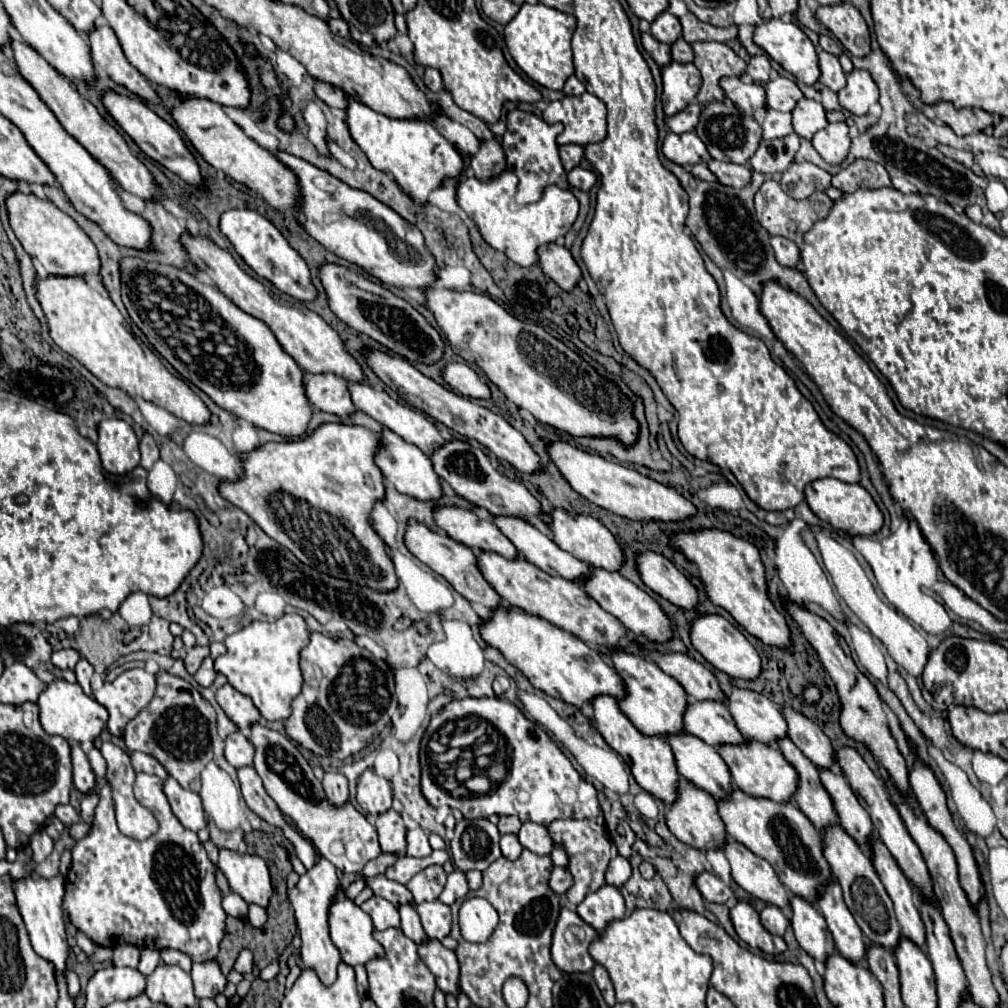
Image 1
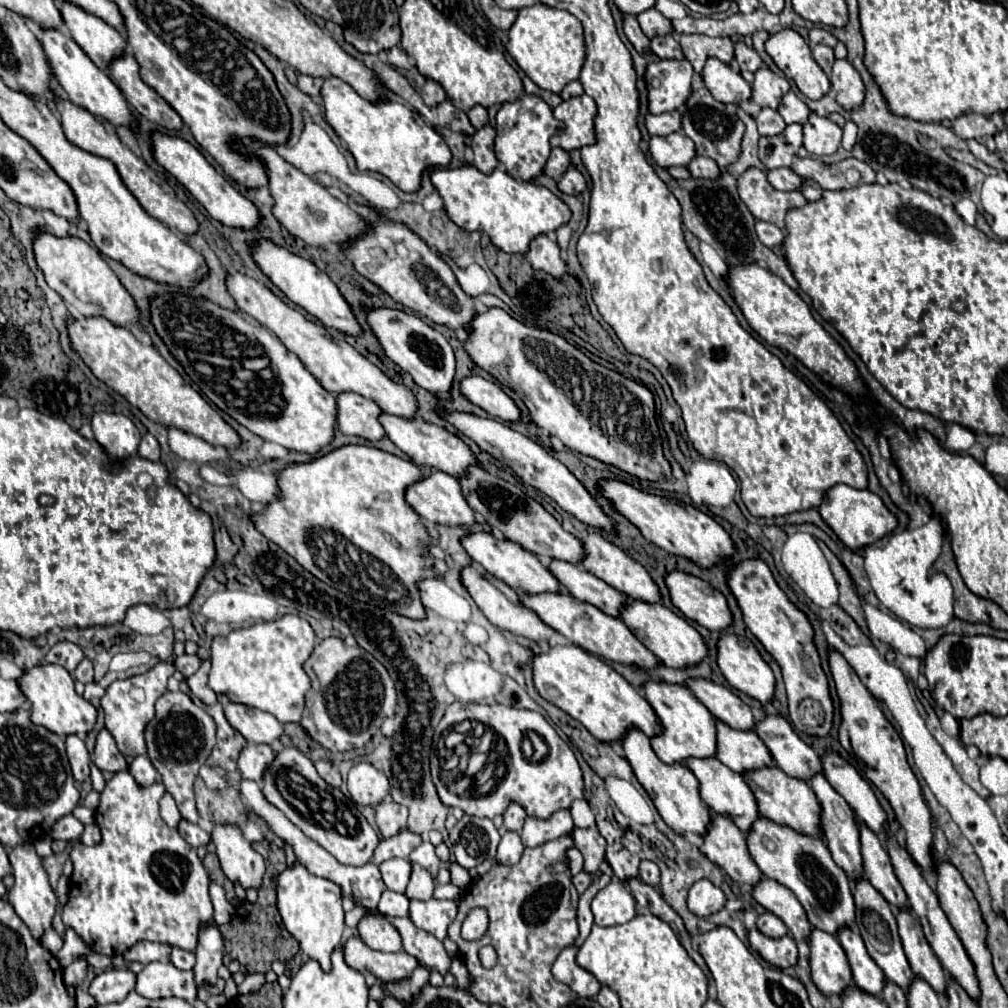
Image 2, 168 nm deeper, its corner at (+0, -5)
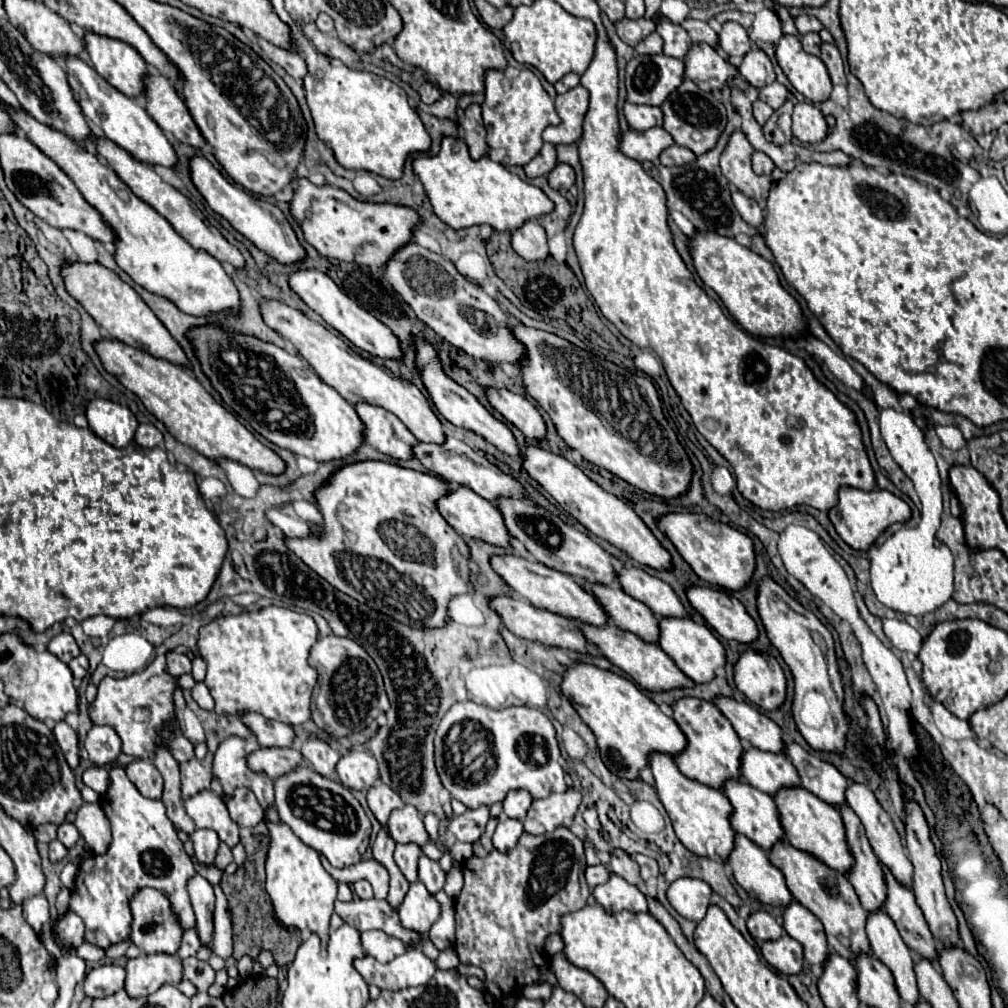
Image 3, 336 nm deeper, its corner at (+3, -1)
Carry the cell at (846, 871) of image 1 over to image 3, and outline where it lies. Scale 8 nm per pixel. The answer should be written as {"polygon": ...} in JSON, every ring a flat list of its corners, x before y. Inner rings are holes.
{"polygon":[[878,910,878,914,870,914,866,924,866,934,870,938,874,956,882,964,886,964,894,974,900,998,908,1006,916,1006,920,1000,920,992,916,986,914,958,910,948,900,938,892,918,884,910]]}

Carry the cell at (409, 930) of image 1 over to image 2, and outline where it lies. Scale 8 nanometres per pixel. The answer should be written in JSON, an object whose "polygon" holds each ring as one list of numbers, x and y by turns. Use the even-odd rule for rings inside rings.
{"polygon":[[385,890,377,908,379,908,379,912,393,916,393,918,409,918,409,898,399,892]]}

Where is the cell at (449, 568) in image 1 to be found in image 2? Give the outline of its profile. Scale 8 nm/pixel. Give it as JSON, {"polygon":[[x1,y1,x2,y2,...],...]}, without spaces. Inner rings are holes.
{"polygon":[[471,562,471,564,467,564,465,568,461,568,459,580,461,580,461,584,467,588,469,596,475,600,475,604,479,606,479,610,481,610,481,612,487,616,487,620,489,620,491,624,495,624,497,628,509,630,509,632,513,632,513,634,525,636,525,638,535,640,535,642,547,642,547,640,551,638,553,630,551,630,549,626,545,626,545,624,537,618,537,614,533,614,531,610,527,610,525,606,519,604,517,592,515,592,511,586,507,586,503,580,499,580,499,578,491,576,489,572,485,572,479,564]]}

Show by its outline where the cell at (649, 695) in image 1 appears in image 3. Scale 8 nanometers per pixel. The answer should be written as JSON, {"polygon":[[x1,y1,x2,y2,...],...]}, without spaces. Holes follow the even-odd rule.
{"polygon":[[682,698,674,704,674,720,682,728,688,738,688,746,682,754,674,756,674,762,682,770,684,776,706,784,718,792,724,792,724,782,740,780,740,760,744,754,744,746,732,728,730,720,712,704,700,698]]}

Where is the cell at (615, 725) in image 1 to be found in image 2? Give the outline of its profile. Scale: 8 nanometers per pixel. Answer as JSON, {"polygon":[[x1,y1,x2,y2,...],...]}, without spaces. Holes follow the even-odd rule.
{"polygon":[[629,728,625,732,625,736,621,738,621,746,625,750,625,758,629,760,639,784,645,788,645,792,651,796,659,816,665,820,665,824,669,828,673,828,677,834,683,832,693,832,693,834,705,834,707,824,709,824,709,808,705,808,705,804,699,798,699,790,697,790,697,778,693,776,693,772,675,762,675,764,665,764,661,762,651,746,649,746,649,738,637,730,637,728]]}

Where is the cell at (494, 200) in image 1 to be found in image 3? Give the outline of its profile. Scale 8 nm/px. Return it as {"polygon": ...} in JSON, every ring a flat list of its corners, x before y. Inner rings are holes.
{"polygon":[[444,136,440,152,436,156,414,158,412,168,414,174,420,178,426,196,430,198,430,204,434,204,436,216,454,230,474,224,490,224,498,232,512,232,526,220,538,218,554,210,554,204,540,188,508,172,502,164,492,162,488,156,472,160,468,154,468,146,462,138]]}

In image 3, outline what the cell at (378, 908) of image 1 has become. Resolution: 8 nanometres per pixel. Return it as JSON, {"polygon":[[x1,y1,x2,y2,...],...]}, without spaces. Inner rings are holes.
{"polygon":[[382,930,362,932,362,946,364,946,366,954,374,956,380,962,390,962,410,948,406,942,392,938,388,934,384,934]]}

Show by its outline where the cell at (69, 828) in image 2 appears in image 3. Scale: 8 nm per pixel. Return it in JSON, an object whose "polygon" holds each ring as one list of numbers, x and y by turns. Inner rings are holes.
{"polygon":[[62,822,62,824,58,826,58,840,60,840,68,850,78,842,78,838,80,838,80,832,76,830,74,824]]}

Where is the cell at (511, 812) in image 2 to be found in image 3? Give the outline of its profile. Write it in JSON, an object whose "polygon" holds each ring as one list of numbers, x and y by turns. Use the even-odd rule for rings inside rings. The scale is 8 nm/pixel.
{"polygon":[[512,790,508,792,508,796,504,798,504,814,508,818,518,818,518,820,524,820,526,818,526,812,532,804,532,796,530,792,526,790]]}

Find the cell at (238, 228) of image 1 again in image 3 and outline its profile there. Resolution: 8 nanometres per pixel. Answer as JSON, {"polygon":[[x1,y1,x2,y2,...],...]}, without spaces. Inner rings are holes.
{"polygon":[[298,270,290,276,290,286,314,312,318,312,326,320,326,324,330,324,334,330,338,330,342,336,346,336,354,346,358,346,374,356,380,356,384,360,402,358,402,348,400,348,398,336,388,326,384,326,378,318,374,318,370,312,366,312,362,306,358,306,354,300,350,300,324,272]]}

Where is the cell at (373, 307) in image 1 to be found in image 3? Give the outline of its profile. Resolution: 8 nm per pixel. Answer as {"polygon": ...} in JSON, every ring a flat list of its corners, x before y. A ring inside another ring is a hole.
{"polygon":[[416,338,416,364,422,372,422,380,424,380,424,386,428,388,430,396,432,396,432,402,434,406,438,408,438,412,448,420,452,422,454,426,460,426,460,428,466,428,466,430,472,430,474,434,482,436,486,442,490,442,492,446,496,446,500,452,504,452,506,456,510,458,518,458,522,460,522,450,512,434,512,430,500,422,498,418,494,418,478,400,476,396,472,396,466,388,462,388,460,384,456,384,452,378,448,378,444,372,442,372,442,364,440,364,440,358,436,354,436,350,422,338]]}

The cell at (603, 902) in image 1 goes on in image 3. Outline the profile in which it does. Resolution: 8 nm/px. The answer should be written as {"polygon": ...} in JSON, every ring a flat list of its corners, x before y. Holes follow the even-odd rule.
{"polygon":[[612,874,610,882,594,888,594,900,602,904,608,912,620,912,620,910,648,912,646,896,634,884,628,884,618,874]]}

